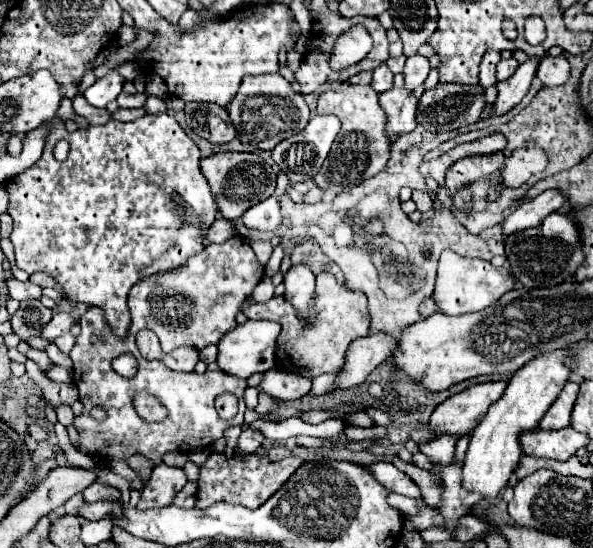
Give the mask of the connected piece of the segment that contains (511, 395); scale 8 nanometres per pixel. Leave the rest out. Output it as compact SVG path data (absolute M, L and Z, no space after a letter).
M567 350L543 352L519 368L507 382L507 390L503 396L491 404L485 418L473 430L465 462L463 462L463 488L483 492L485 500L493 500L499 490L503 490L513 474L519 458L521 444L519 434L525 430L535 430L547 408L561 394L563 384L567 382L571 370L563 364L567 358Z

